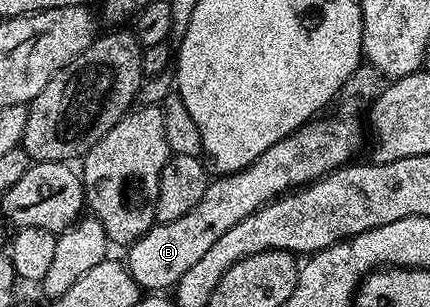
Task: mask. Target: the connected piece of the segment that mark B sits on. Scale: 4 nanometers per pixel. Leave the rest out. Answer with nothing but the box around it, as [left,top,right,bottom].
[125,117,363,291]

